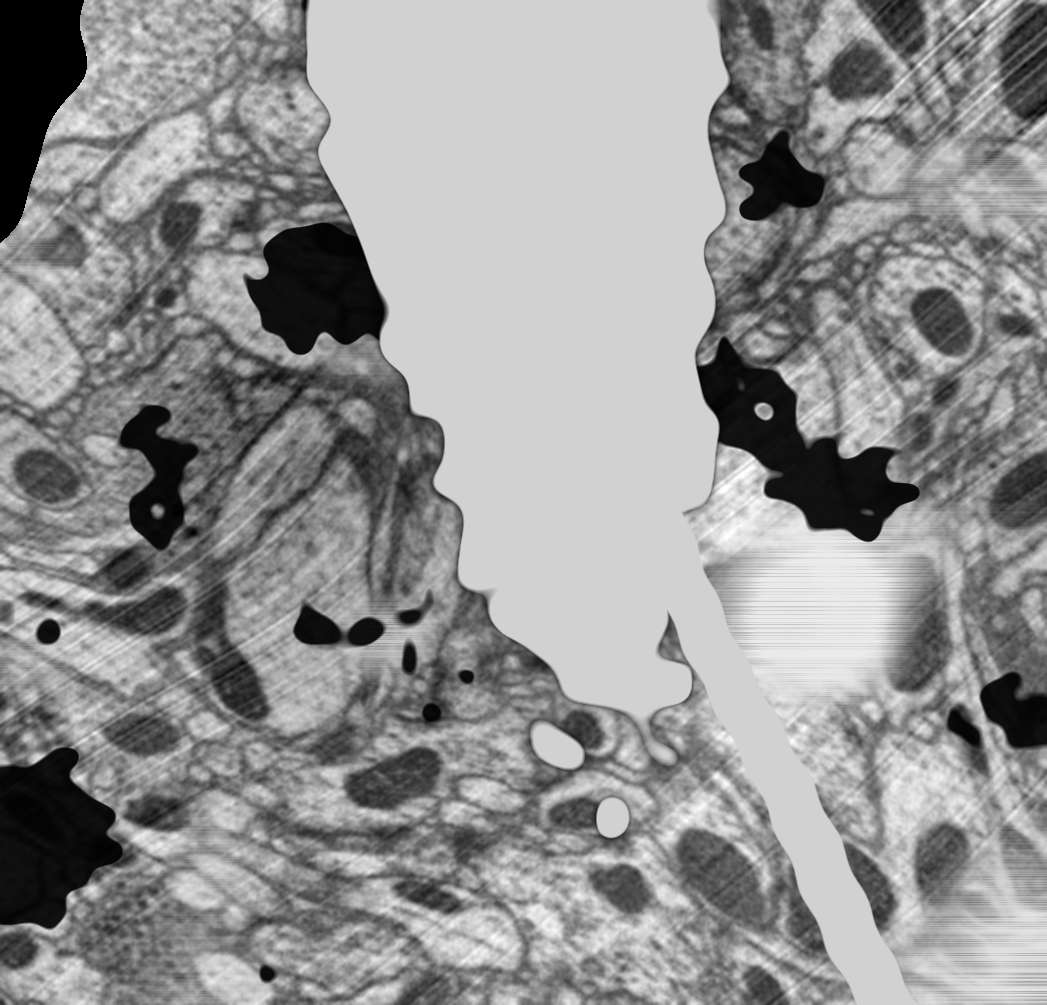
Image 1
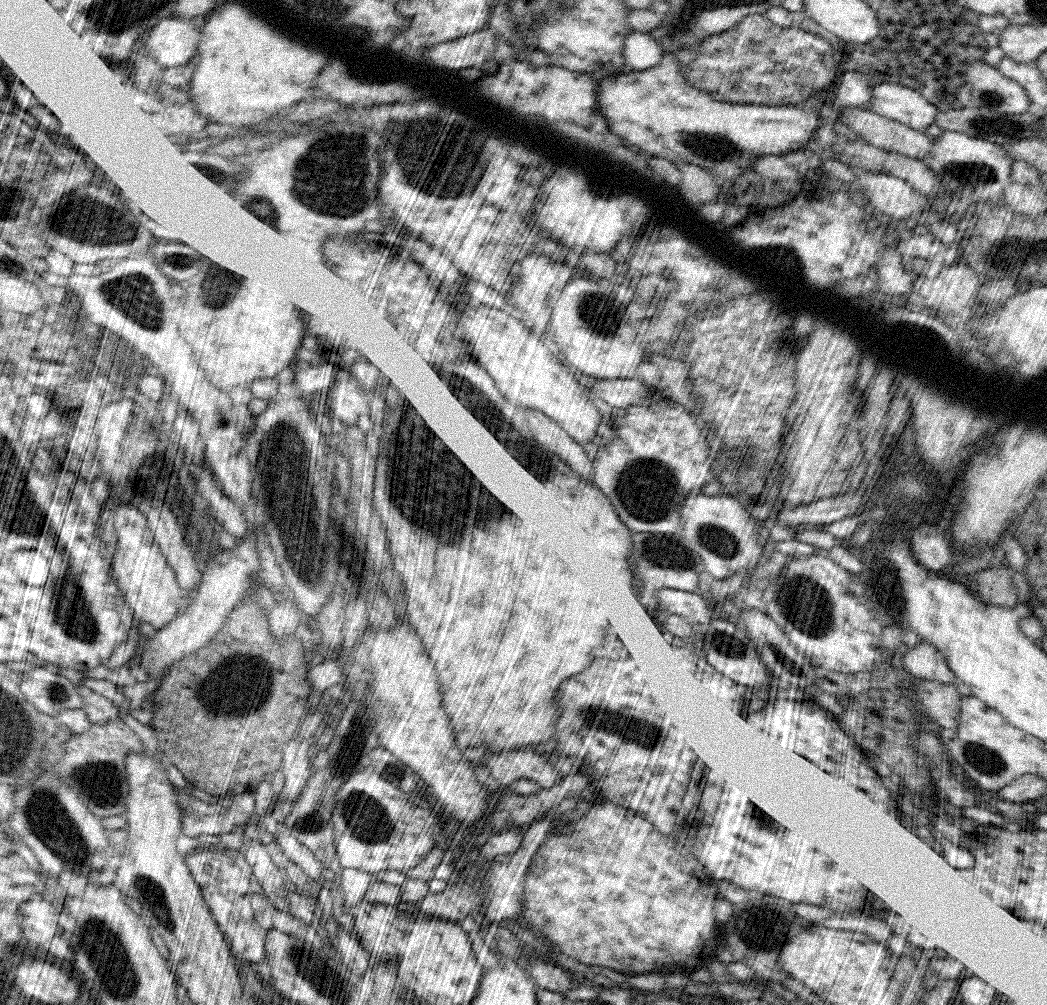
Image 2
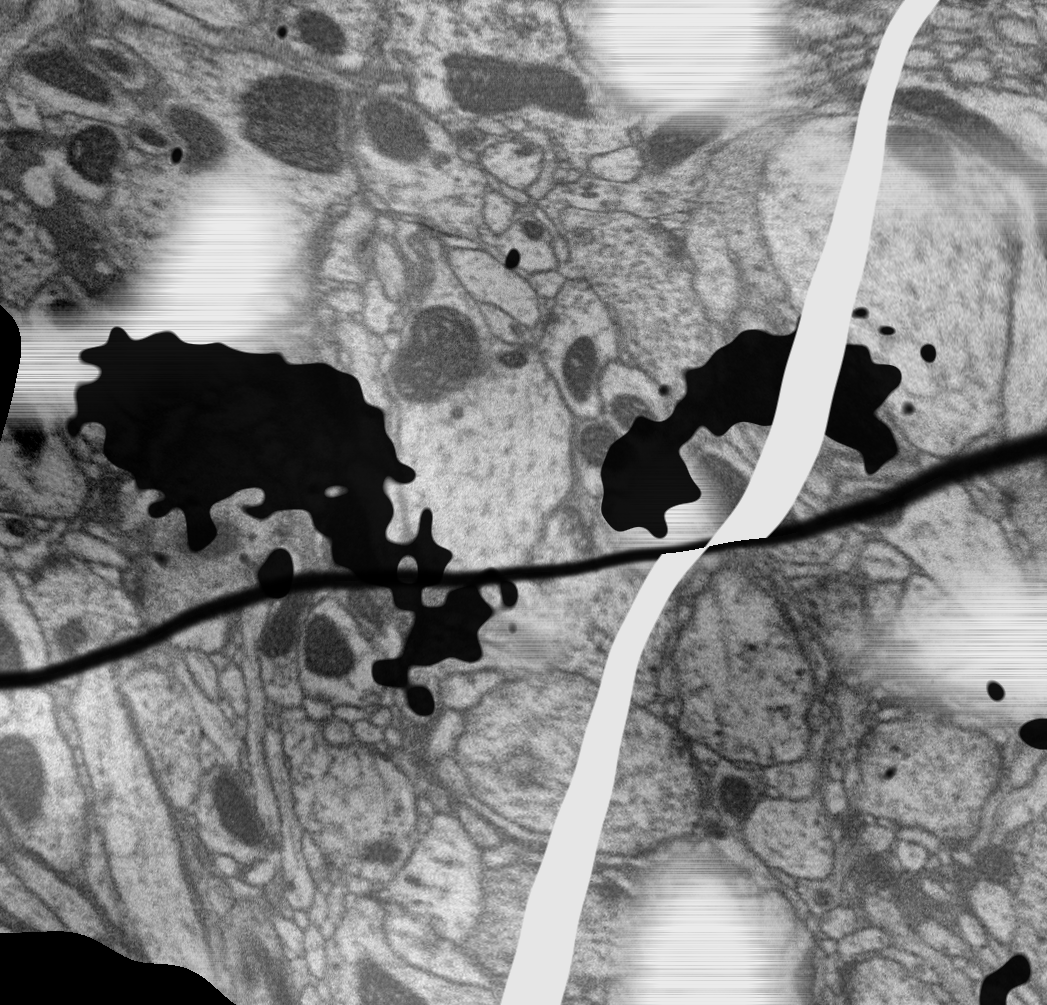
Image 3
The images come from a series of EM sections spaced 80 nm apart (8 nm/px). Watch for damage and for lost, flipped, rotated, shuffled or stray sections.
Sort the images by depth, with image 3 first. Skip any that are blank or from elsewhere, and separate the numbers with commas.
3, 2, 1

